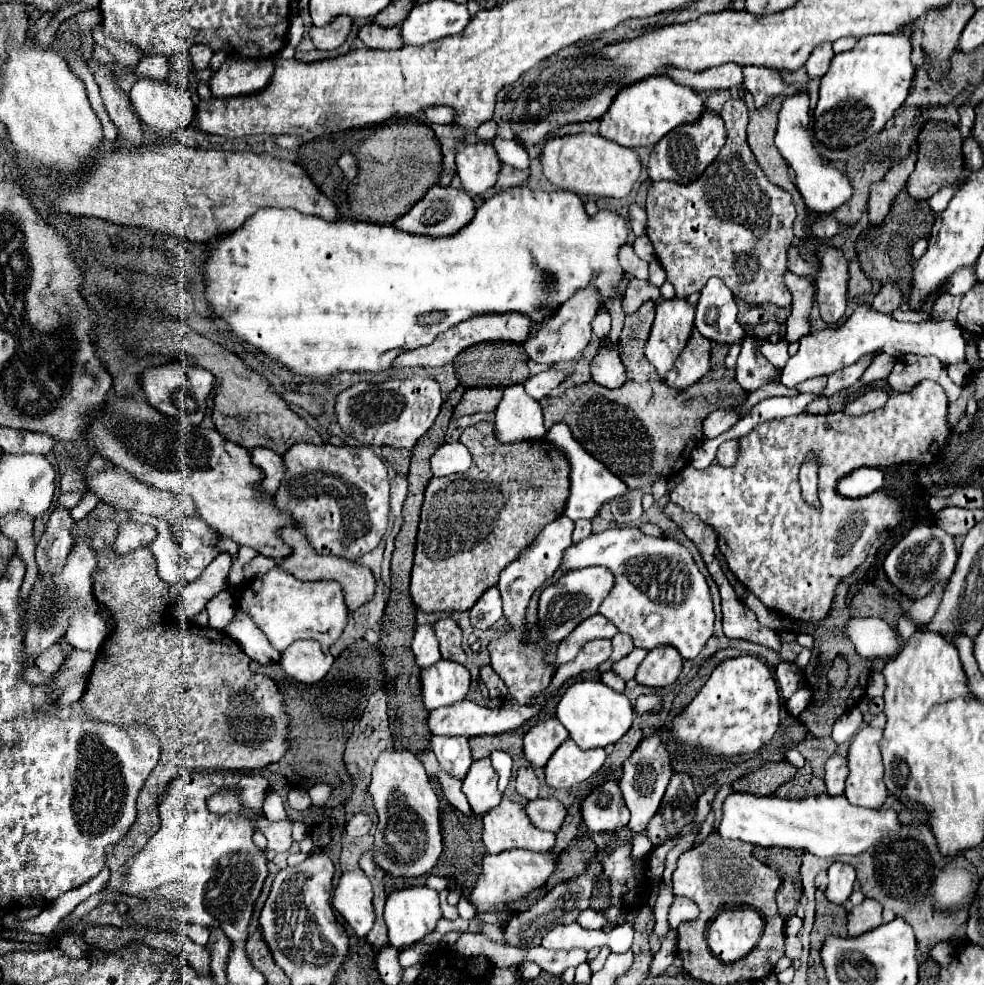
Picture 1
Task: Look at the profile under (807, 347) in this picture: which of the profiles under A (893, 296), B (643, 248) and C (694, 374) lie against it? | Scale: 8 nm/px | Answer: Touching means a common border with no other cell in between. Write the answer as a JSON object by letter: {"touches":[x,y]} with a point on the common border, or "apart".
{"A":{"touches":[879,312]},"B":"apart","C":"apart"}

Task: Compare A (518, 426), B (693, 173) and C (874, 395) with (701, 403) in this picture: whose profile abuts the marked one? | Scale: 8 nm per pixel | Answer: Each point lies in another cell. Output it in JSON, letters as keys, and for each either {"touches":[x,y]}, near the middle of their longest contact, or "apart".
{"A":{"touches":[542,413]},"B":"apart","C":"apart"}

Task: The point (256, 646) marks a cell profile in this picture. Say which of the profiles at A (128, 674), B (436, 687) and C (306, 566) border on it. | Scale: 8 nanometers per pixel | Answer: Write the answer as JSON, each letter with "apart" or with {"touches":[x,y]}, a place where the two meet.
{"A":{"touches":[238,645]},"B":"apart","C":"apart"}

